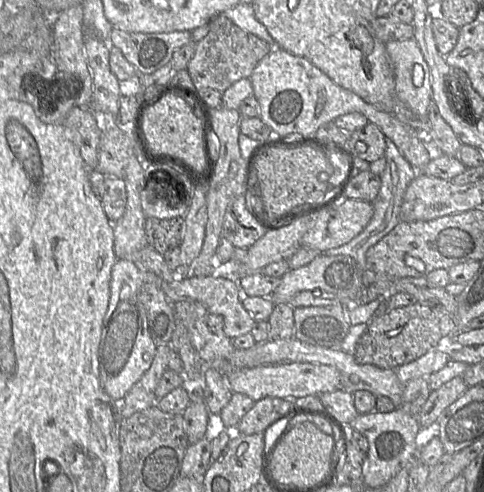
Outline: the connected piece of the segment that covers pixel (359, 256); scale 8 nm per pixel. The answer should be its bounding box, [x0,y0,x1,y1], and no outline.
[321,138,418,271]

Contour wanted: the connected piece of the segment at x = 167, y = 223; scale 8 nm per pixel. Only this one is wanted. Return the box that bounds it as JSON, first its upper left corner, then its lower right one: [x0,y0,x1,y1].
[145,217,184,254]

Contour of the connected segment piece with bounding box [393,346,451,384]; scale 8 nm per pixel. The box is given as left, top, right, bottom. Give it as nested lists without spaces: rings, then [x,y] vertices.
[[[445,346],[436,347],[426,352],[421,357],[394,368],[394,372],[402,384],[411,379],[427,378],[432,373],[442,369],[450,361],[448,350]]]

